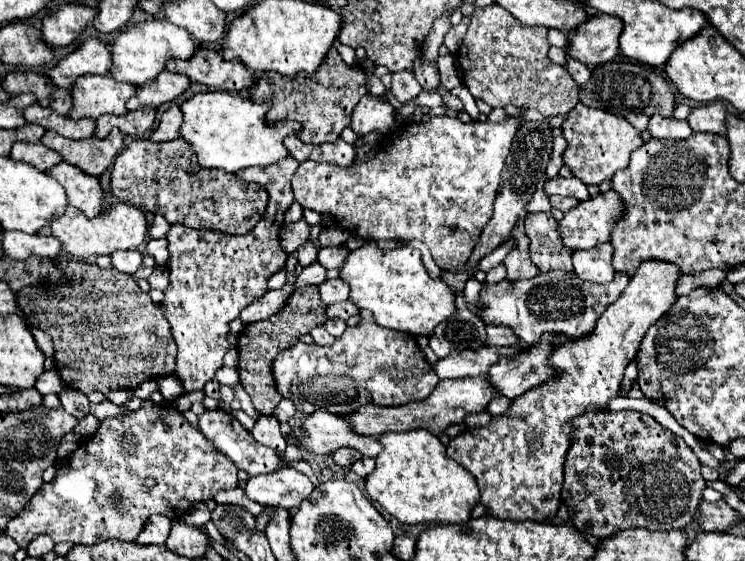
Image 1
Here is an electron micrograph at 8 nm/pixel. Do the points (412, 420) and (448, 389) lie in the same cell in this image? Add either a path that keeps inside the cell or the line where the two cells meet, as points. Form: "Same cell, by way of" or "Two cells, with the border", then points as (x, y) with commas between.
Same cell, by way of (434, 410)

